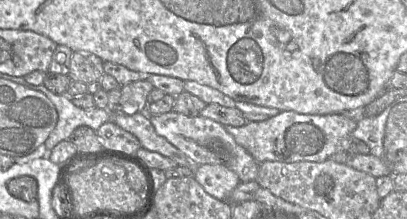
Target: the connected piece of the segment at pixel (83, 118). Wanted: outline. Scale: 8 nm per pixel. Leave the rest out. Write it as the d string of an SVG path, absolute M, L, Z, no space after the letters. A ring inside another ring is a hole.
M21 83L21 85L42 92L54 104L58 121L45 141L48 151L52 150L59 142L68 140L72 132L80 126L88 126L97 131L99 127L110 120L110 111L93 107L91 109L82 109L75 106L70 97L66 94L54 94L42 85L33 85L31 83Z

